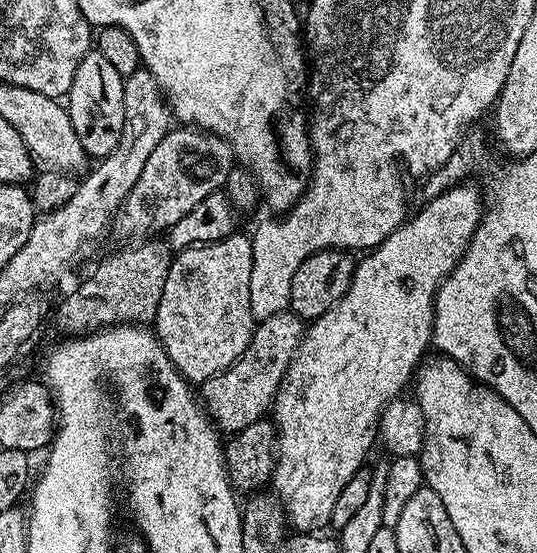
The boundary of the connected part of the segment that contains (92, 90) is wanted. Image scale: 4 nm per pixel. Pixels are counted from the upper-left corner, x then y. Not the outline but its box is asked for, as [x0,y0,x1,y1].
[67,51,125,159]

